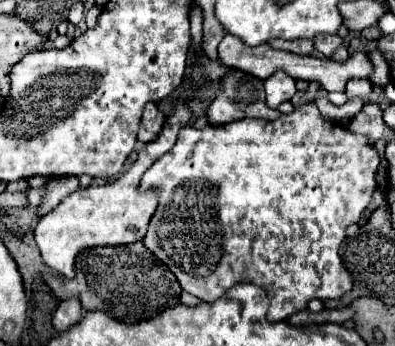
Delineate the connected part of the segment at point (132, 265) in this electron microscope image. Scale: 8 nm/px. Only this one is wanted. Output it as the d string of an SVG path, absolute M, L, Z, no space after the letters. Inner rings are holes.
M142 241L116 247L84 249L76 259L74 279L56 275L42 275L42 279L52 287L58 299L78 297L86 311L110 311L114 319L128 325L146 321L166 307L178 305L182 291L174 273L160 259L156 259Z

